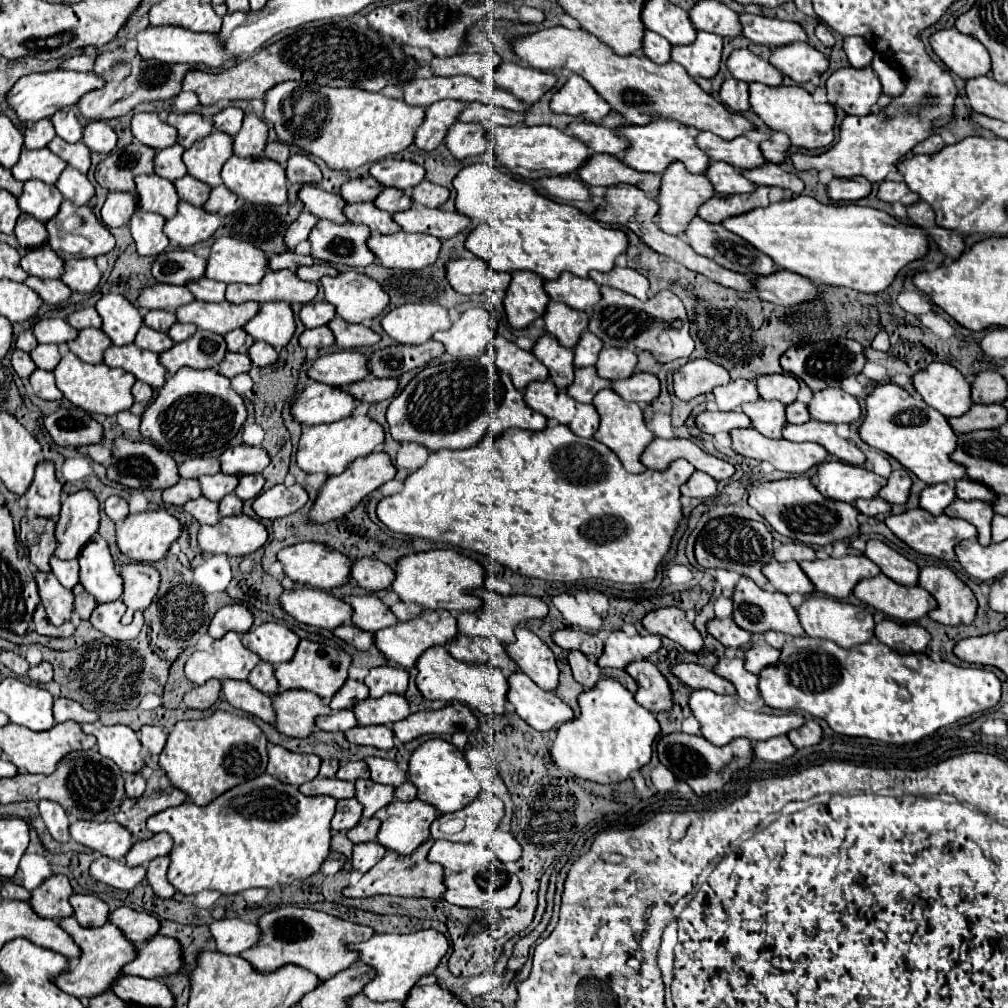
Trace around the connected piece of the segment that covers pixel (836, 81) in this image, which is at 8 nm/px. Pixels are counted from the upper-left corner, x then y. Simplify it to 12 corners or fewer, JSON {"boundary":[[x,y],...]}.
{"boundary":[[840,68],[828,102],[864,116],[882,94],[872,68]]}

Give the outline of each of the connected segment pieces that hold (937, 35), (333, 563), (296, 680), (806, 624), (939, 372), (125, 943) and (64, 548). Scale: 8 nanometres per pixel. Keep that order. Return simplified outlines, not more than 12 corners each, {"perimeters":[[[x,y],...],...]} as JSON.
{"perimeters":[[[936,30],[928,42],[948,70],[964,80],[990,72],[976,38]],[[324,544],[280,550],[286,576],[332,590],[350,582],[352,562]],[[300,640],[274,674],[282,690],[330,700],[348,678],[344,650]],[[826,596],[798,608],[808,636],[842,648],[874,638],[872,612]],[[932,362],[914,388],[946,418],[974,404],[970,384],[952,364]],[[60,926],[80,946],[80,960],[54,982],[76,998],[112,988],[138,954],[116,928]],[[90,490],[68,494],[56,522],[56,556],[78,558],[98,530]]]}

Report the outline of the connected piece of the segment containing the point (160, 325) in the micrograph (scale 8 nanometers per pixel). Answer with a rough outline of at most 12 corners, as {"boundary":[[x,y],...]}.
{"boundary":[[150,310],[144,324],[168,332],[176,314],[166,310]]}

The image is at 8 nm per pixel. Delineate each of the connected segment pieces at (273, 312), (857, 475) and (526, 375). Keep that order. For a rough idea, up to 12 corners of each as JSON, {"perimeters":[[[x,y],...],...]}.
{"perimeters":[[[260,304],[244,326],[254,340],[284,348],[296,330],[290,304]],[[824,462],[818,490],[854,504],[876,498],[886,480],[862,466]],[[500,334],[490,346],[496,366],[522,392],[548,378],[548,368],[532,352]]]}

